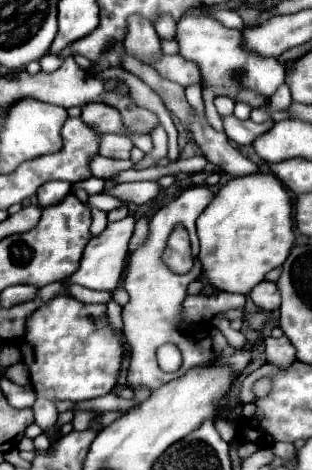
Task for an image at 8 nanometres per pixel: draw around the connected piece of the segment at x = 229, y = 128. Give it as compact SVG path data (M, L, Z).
M234 114L230 116L224 116L222 118L222 124L224 124L224 132L226 136L236 142L236 144L242 144L242 146L248 146L254 142L254 136L262 134L262 130L268 130L270 124L274 124L272 120L264 122L264 124L256 124L252 120L238 120Z

